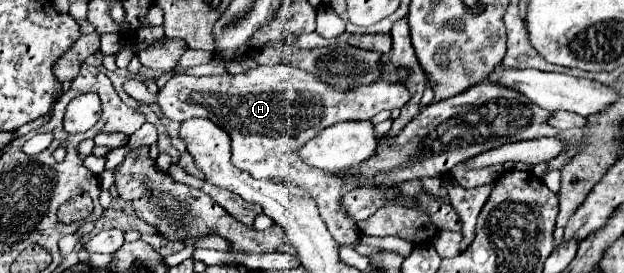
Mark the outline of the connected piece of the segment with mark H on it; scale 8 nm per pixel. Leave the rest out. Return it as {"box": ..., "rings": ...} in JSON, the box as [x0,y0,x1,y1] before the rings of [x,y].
{"box":[156,64,410,244],"rings":[[[274,64],[256,66],[238,76],[172,76],[158,90],[156,108],[168,120],[182,122],[198,116],[224,128],[232,138],[234,166],[248,170],[254,178],[278,178],[302,186],[302,190],[308,190],[308,194],[318,202],[320,214],[334,240],[352,244],[358,236],[358,224],[342,208],[342,178],[334,172],[306,166],[302,156],[298,156],[298,148],[336,122],[370,120],[380,110],[402,108],[408,100],[410,94],[406,86],[400,84],[376,80],[350,90],[338,90],[338,86],[330,86],[298,66]]]}

